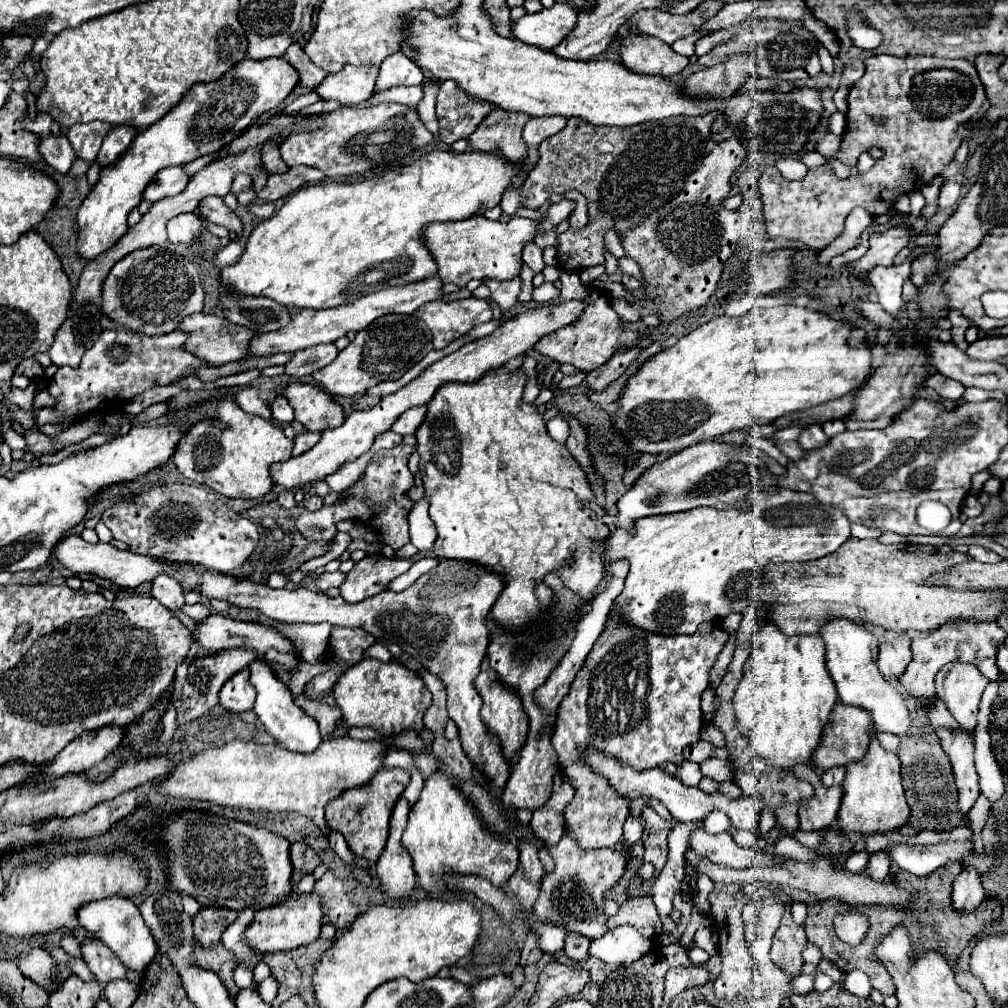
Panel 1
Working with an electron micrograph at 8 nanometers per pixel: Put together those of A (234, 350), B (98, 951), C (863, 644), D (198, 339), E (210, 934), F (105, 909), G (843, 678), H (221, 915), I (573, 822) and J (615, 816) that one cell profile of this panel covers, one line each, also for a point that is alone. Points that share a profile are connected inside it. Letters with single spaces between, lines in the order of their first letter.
A D
B
C G
E H
F
I J

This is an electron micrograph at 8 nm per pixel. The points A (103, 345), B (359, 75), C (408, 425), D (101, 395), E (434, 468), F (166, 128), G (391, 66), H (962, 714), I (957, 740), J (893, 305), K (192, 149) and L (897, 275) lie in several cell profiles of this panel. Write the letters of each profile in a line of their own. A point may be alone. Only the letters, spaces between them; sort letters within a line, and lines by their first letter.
A D
B
C
E
F K
G
H
I
J L

